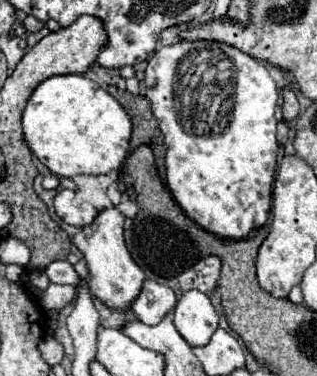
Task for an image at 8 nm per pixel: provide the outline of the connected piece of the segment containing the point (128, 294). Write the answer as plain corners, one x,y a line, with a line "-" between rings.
108,207
96,215
92,225
82,227
76,233
76,247
84,255
90,269
90,291
108,307
116,309
130,307
130,303
138,297
144,283
144,271
134,263
126,249
122,225
124,215
116,207

